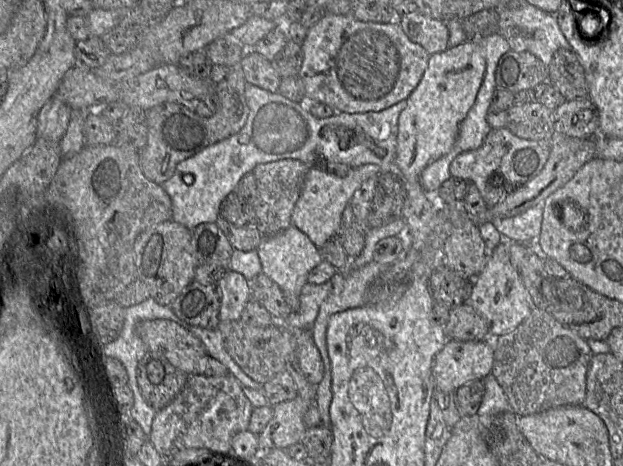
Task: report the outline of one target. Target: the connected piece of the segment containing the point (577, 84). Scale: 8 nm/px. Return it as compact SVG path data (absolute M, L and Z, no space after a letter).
M572 49L556 50L548 68L549 84L555 86L566 100L588 98L584 68Z

